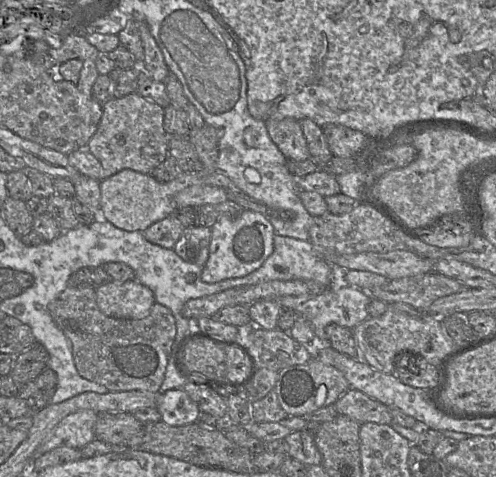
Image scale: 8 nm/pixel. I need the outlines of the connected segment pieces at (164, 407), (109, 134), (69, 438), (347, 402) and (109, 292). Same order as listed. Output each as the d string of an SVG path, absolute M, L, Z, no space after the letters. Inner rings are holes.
M183 388L158 393L156 408L161 414L161 421L171 426L195 423L201 413L198 405Z
M137 92L120 98L111 97L102 105L101 120L87 144L87 149L100 161L104 178L123 169L149 174L163 163L168 155L168 135L163 125L164 108Z
M90 409L67 415L43 439L32 460L57 447L82 449L95 439L94 426L98 417L99 414Z
M349 388L334 405L338 414L348 416L361 424L374 422L390 425L393 421L387 405L357 389Z
M135 278L123 282L112 280L97 287L95 293L103 314L118 319L142 318L155 303L153 292Z

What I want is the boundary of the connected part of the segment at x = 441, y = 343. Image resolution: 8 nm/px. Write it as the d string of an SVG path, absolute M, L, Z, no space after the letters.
M402 302L389 304L382 316L369 317L352 331L360 358L374 369L386 374L392 374L396 369L396 360L400 361L404 357L422 356L429 362L436 362L456 348L441 318L431 316L425 311L418 311Z

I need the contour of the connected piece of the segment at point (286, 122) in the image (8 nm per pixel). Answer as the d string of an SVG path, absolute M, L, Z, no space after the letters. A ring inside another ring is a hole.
M270 118L268 134L287 161L301 162L310 158L300 121L293 118Z

